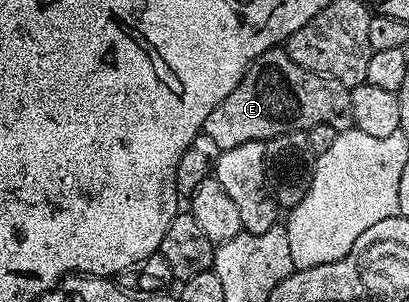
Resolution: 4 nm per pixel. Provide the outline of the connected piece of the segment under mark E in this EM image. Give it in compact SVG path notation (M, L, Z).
M275 48L256 56L256 60L244 72L240 84L208 112L208 120L204 120L202 133L212 136L212 141L218 145L219 151L236 148L249 142L269 142L271 138L281 134L305 132L316 124L328 124L338 131L349 130L354 126L352 116L351 87L340 84L340 80L332 80L323 74L312 72L308 68L300 68L296 60L287 56L285 49Z

